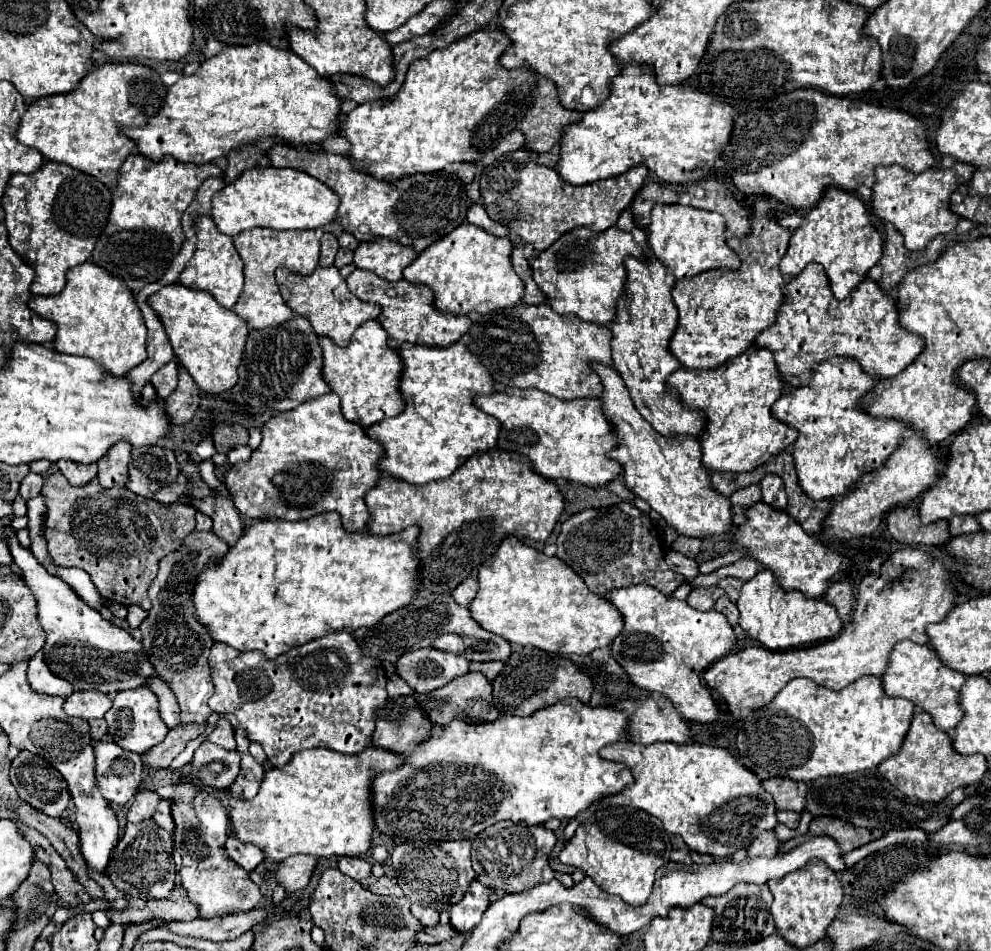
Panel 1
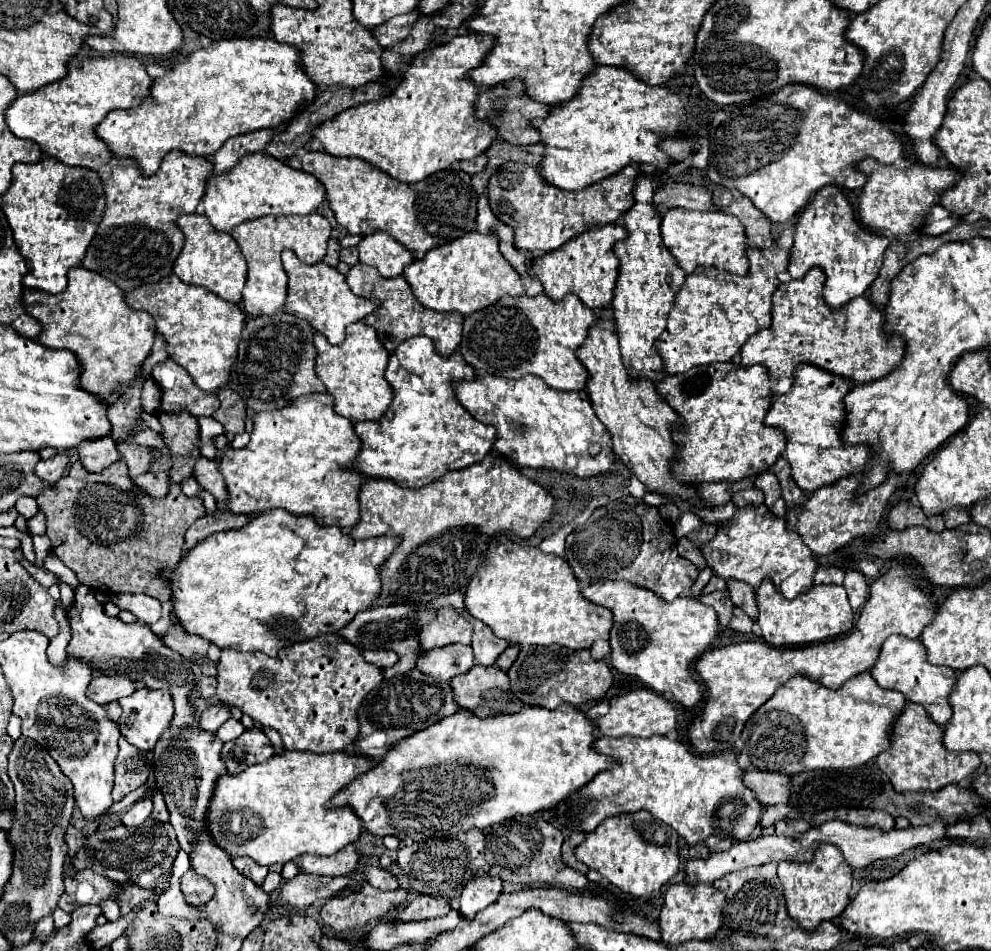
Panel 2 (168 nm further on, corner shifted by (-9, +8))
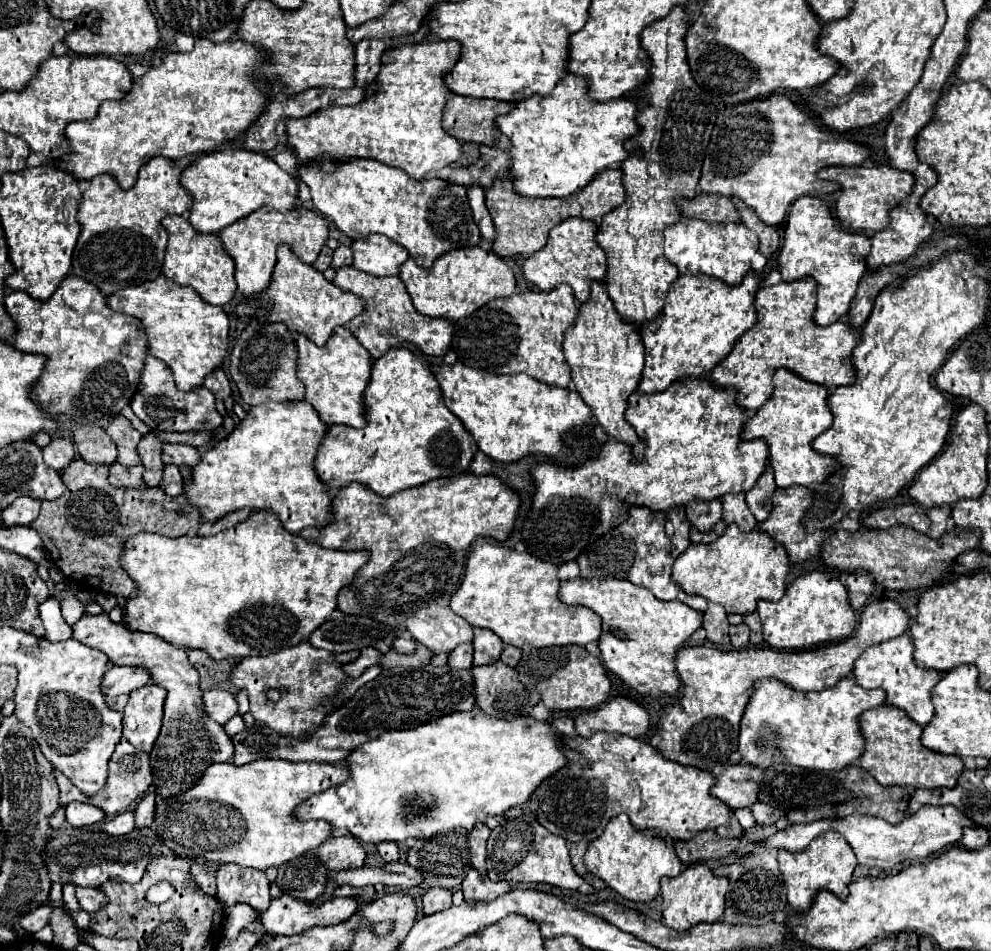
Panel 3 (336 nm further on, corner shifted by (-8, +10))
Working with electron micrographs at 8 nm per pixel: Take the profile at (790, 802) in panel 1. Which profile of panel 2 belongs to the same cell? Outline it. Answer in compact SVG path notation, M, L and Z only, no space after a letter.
M746 769L742 779L744 779L744 785L750 791L754 791L758 803L762 803L762 805L778 805L778 803L786 803L788 801L790 781L782 773Z

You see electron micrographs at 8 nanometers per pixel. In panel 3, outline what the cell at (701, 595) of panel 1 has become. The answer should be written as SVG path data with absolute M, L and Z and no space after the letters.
M709 603L705 611L703 627L707 629L707 639L719 645L729 645L729 621L725 607L717 603Z

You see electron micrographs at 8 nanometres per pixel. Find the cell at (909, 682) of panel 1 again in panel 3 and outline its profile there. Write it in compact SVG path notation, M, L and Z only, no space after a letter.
M901 635L889 641L883 641L879 645L869 647L861 657L855 661L855 681L865 689L883 689L887 693L887 703L903 709L915 723L925 727L929 719L933 719L933 703L931 703L931 691L941 679L941 671L931 669L919 669L915 667L913 659L913 643L909 635Z

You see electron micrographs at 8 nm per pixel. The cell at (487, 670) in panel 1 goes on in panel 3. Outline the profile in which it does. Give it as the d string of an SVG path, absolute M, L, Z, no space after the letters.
M505 645L503 653L501 653L501 661L515 667L519 663L519 657L521 657L521 649L519 647L513 647L513 645Z

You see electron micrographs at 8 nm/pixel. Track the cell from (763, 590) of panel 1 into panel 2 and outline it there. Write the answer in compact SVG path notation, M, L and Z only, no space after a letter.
M762 581L756 591L756 601L762 637L772 647L810 645L836 635L846 635L854 627L854 611L842 585L812 585L806 595L798 595L796 599L788 601L774 589L774 585L770 585L770 581Z

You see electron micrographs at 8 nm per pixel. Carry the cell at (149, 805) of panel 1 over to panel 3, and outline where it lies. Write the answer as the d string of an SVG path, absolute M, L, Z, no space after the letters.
M125 811L109 819L103 831L109 835L127 835L133 831L133 827L135 827L135 811Z

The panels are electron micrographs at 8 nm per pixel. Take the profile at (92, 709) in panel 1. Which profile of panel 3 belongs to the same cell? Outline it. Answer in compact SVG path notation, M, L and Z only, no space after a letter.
M109 667L101 679L103 695L125 695L151 681L149 673L139 667Z

